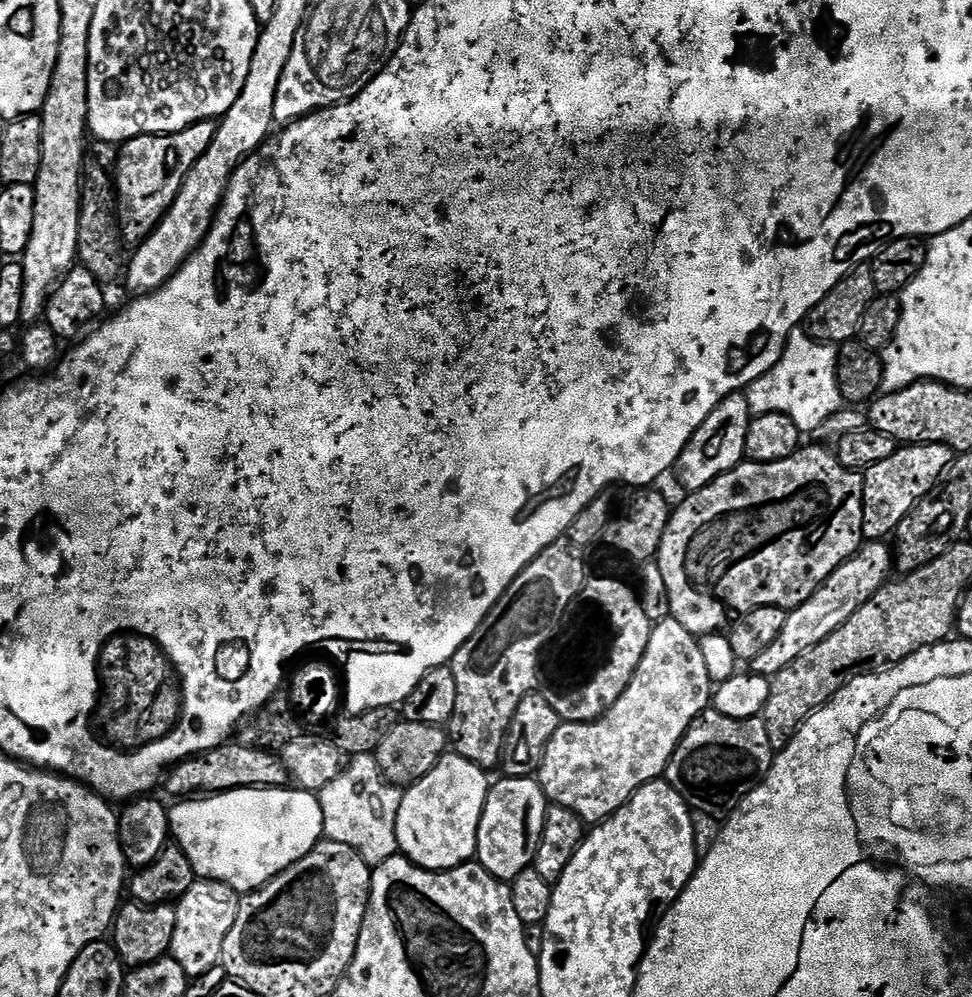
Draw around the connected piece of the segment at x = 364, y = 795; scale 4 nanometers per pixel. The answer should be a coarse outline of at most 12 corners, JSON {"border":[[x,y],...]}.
{"border":[[353,756],[318,793],[324,836],[370,866],[398,852],[401,789]]}

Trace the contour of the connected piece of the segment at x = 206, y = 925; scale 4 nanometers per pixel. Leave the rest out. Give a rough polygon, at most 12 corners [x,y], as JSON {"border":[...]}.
{"border":[[198,878],[175,901],[171,959],[190,978],[219,965],[241,893]]}

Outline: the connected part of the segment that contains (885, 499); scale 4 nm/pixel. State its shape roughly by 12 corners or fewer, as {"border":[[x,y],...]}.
{"border":[[897,447],[863,473],[865,541],[891,537],[953,459]]}

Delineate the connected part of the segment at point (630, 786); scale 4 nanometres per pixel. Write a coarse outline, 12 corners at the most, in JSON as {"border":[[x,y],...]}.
{"border":[[671,618],[626,694],[561,723],[549,804],[603,824],[667,773],[714,685]]}

